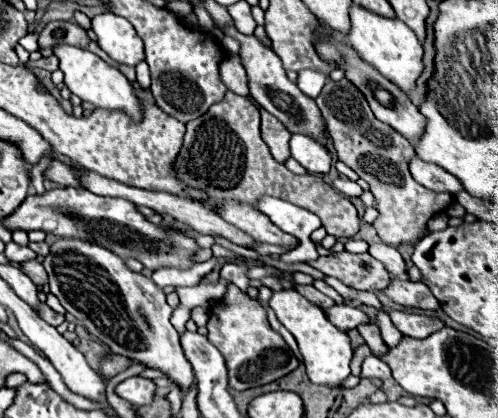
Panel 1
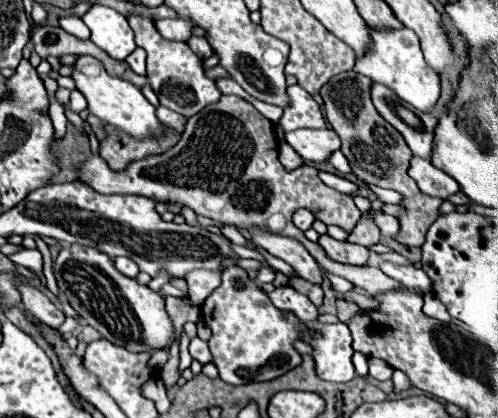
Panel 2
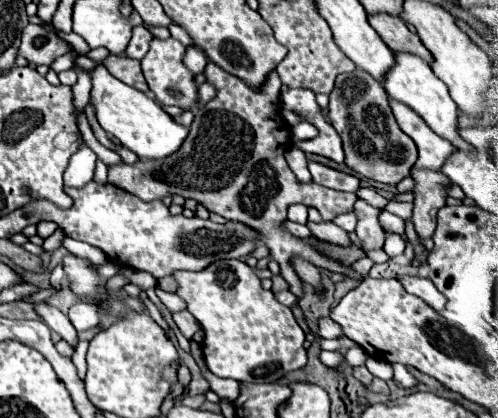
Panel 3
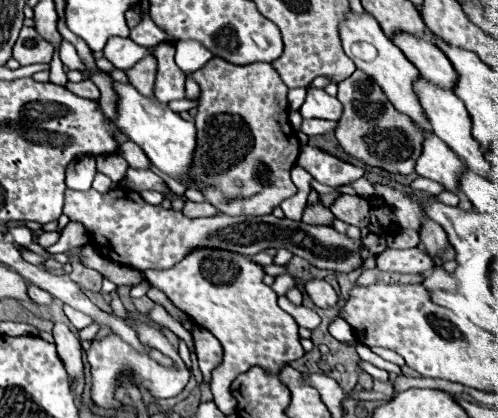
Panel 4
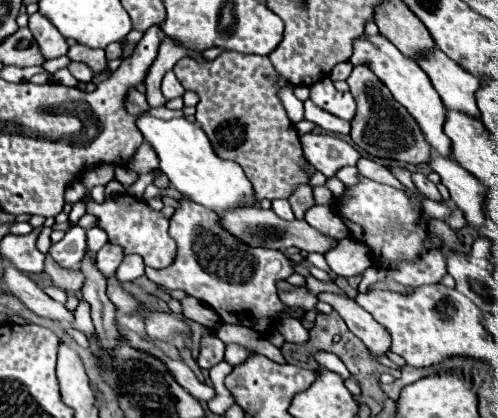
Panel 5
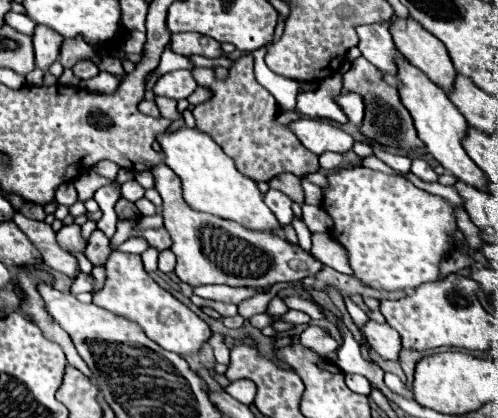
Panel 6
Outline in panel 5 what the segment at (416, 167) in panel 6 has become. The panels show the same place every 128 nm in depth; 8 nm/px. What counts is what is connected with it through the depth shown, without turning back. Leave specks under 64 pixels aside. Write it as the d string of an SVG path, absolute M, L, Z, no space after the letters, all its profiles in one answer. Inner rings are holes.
M420 172L412 174L412 182L414 182L416 190L418 190L422 196L426 196L426 198L430 198L430 200L436 200L436 202L442 202L442 196L440 196L436 184L432 184L424 174L420 174Z

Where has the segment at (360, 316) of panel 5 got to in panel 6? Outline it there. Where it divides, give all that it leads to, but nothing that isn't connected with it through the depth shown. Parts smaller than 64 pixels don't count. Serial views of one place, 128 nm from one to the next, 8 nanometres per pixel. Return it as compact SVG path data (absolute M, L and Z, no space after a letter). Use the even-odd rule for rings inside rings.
M368 320L362 326L362 334L368 340L368 344L372 346L372 350L376 350L382 358L398 360L398 354L402 350L400 336L390 324L378 324L374 320Z

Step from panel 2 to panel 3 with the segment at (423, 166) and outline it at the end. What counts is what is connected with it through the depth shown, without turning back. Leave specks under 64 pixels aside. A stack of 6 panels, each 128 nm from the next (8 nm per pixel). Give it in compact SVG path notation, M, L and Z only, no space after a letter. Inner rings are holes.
M412 168L410 174L416 182L412 214L416 232L420 238L432 238L432 232L436 228L436 214L448 198L446 190L450 186L450 180L442 172L422 168Z

